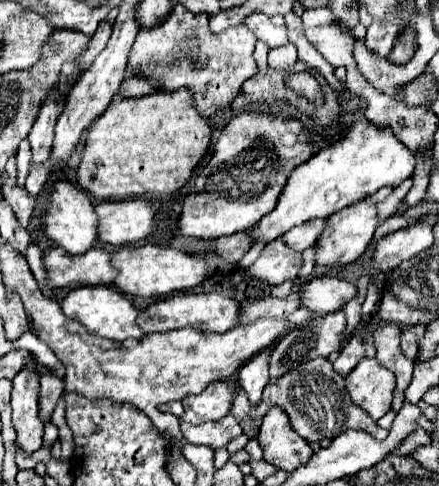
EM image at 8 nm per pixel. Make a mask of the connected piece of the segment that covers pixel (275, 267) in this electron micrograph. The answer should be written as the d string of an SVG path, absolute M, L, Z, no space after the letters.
M282 239L268 243L254 265L248 267L248 273L270 283L280 285L284 281L294 281L302 267L302 253L292 251L292 247L284 245Z

